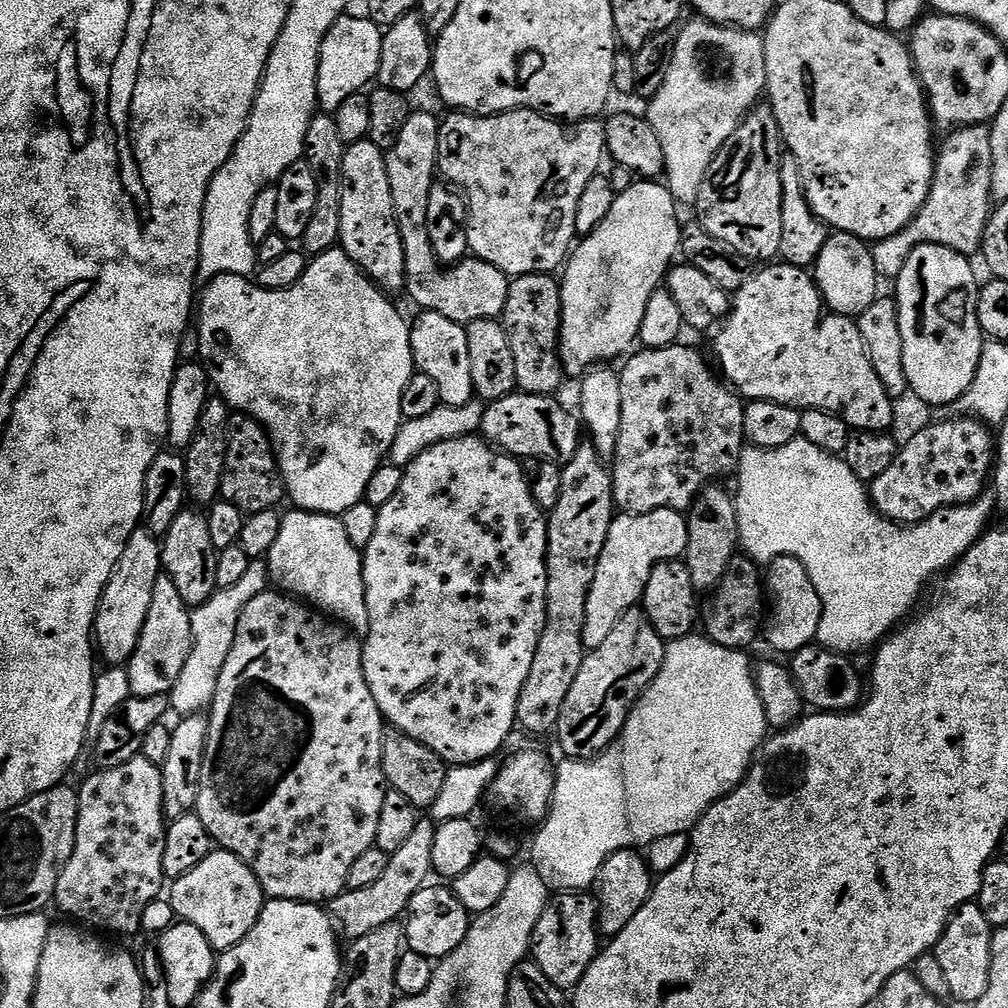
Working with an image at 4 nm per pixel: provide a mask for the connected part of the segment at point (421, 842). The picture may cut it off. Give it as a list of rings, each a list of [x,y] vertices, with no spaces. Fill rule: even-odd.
[[[420,819],[418,826],[414,826],[413,832],[410,833],[410,839],[393,856],[389,856],[386,870],[382,873],[382,878],[374,882],[374,886],[366,886],[366,890],[345,890],[341,896],[336,896],[330,901],[330,916],[338,925],[339,931],[348,935],[349,941],[362,938],[362,934],[370,934],[370,930],[378,930],[378,926],[395,924],[407,913],[414,894],[425,888],[429,883],[428,876],[433,875],[431,855],[434,850],[435,833],[436,824],[431,819]]]

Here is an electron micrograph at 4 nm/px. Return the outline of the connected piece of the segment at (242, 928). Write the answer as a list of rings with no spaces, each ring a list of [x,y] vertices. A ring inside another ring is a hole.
[[[213,850],[206,862],[175,880],[171,888],[170,899],[177,917],[202,930],[215,950],[227,950],[242,942],[242,938],[254,930],[254,922],[258,922],[258,914],[266,903],[258,878],[254,878],[252,871],[233,852],[223,850]]]

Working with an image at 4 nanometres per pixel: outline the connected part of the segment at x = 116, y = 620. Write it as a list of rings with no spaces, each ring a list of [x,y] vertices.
[[[143,526],[130,534],[130,542],[126,542],[126,550],[122,550],[122,558],[118,558],[118,566],[114,566],[114,574],[110,574],[110,582],[100,599],[96,611],[96,626],[94,629],[94,644],[98,649],[98,656],[108,666],[127,665],[128,659],[134,654],[138,646],[138,638],[142,638],[142,626],[146,626],[146,614],[150,614],[150,597],[154,594],[154,582],[162,575],[160,562],[161,541],[150,535]]]

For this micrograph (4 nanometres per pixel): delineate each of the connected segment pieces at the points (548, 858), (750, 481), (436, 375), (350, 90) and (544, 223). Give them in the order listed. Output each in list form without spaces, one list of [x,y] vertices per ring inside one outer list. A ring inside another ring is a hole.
[[[700,634],[683,636],[680,640],[667,641],[664,649],[664,661],[650,686],[640,695],[640,700],[632,707],[632,713],[626,718],[624,729],[620,731],[620,737],[612,743],[608,749],[590,760],[561,759],[555,765],[556,785],[552,795],[552,808],[548,812],[544,823],[539,825],[536,841],[532,844],[532,856],[530,862],[542,874],[542,882],[553,893],[560,894],[565,890],[588,890],[595,885],[596,875],[600,867],[610,858],[610,854],[621,852],[627,848],[633,850],[647,849],[656,839],[670,834],[691,833],[696,823],[706,815],[712,804],[717,804],[724,796],[729,796],[738,785],[744,781],[744,775],[754,763],[754,757],[759,753],[761,744],[769,735],[770,729],[766,722],[766,714],[762,710],[762,698],[758,698],[756,678],[753,665],[748,665],[748,660],[743,651],[735,648],[723,648],[710,639]]]
[[[803,438],[791,440],[786,446],[778,446],[777,448],[745,447],[744,452],[740,455],[740,466],[735,480],[734,503],[736,505],[736,517],[738,518],[738,530],[740,531],[739,547],[757,562],[769,562],[779,556],[793,556],[799,562],[802,562],[802,565],[809,572],[810,582],[814,584],[814,588],[821,598],[821,625],[818,626],[816,640],[819,647],[828,648],[831,652],[841,654],[853,654],[852,652],[860,652],[863,648],[875,649],[897,625],[907,621],[913,611],[911,608],[920,600],[920,591],[936,575],[939,577],[941,574],[947,573],[956,561],[961,560],[968,553],[970,546],[974,546],[974,542],[980,540],[989,525],[993,523],[992,508],[997,507],[995,495],[984,494],[981,495],[979,500],[972,500],[969,504],[956,504],[952,508],[938,510],[934,514],[930,514],[930,518],[926,518],[920,524],[909,524],[907,526],[897,524],[895,520],[887,520],[877,512],[869,493],[866,491],[865,481],[854,475],[850,466],[846,466],[843,458],[826,450],[818,450],[818,446],[814,446],[814,442]]]
[[[421,311],[420,317],[411,321],[412,330],[412,362],[426,378],[433,380],[438,386],[441,405],[446,407],[462,407],[474,400],[474,377],[470,374],[470,342],[468,329],[458,322],[450,322],[450,318],[442,318],[442,314]]]
[[[345,14],[335,20],[318,54],[318,82],[316,103],[319,111],[334,114],[347,98],[359,95],[366,84],[376,80],[378,62],[381,61],[383,29],[366,16]]]
[[[515,108],[513,112],[498,112],[494,116],[478,116],[470,112],[462,112],[459,110],[452,110],[447,113],[448,117],[443,117],[440,120],[440,133],[438,134],[438,172],[441,177],[449,185],[455,186],[461,193],[466,194],[468,202],[468,247],[471,255],[477,260],[485,260],[490,262],[490,266],[494,266],[498,270],[502,270],[505,276],[515,278],[517,276],[525,276],[526,274],[534,274],[539,272],[541,274],[552,274],[557,271],[567,261],[573,247],[574,241],[577,239],[576,235],[576,219],[578,218],[578,201],[582,199],[582,190],[586,190],[586,182],[590,182],[590,178],[594,178],[601,171],[600,163],[606,160],[606,149],[604,143],[606,142],[606,134],[604,133],[604,124],[599,119],[593,118],[591,120],[577,120],[575,122],[561,122],[552,119],[550,116],[543,116],[540,112],[532,112],[528,108]]]

